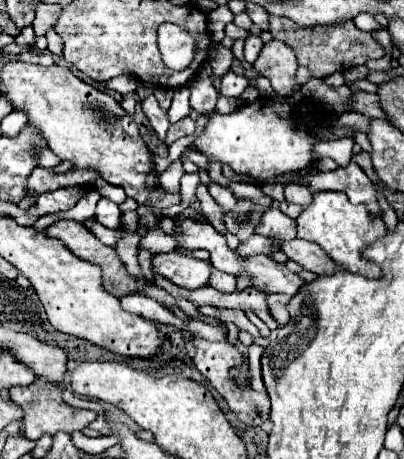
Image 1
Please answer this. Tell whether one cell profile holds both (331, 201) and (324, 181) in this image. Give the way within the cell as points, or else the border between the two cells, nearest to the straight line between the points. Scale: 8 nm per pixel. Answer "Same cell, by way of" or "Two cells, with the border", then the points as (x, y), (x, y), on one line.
Two cells, with the border (314, 193), (344, 192), (351, 204), (365, 204), (371, 216), (381, 219)

